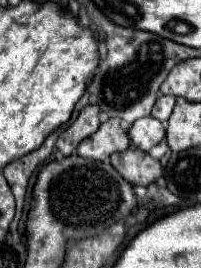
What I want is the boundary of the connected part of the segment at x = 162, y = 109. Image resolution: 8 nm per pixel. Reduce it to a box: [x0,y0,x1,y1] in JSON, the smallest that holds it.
[151,95,175,125]

